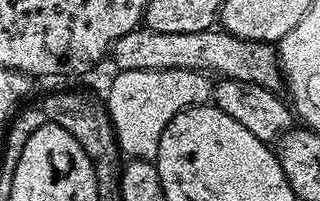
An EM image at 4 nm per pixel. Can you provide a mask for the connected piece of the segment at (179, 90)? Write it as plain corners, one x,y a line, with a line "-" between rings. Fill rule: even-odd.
118,71
115,76
110,83
110,96
105,96
104,102
114,127
117,150
130,159
157,160
160,137
168,121
184,109
205,104
212,95
211,80
200,71

